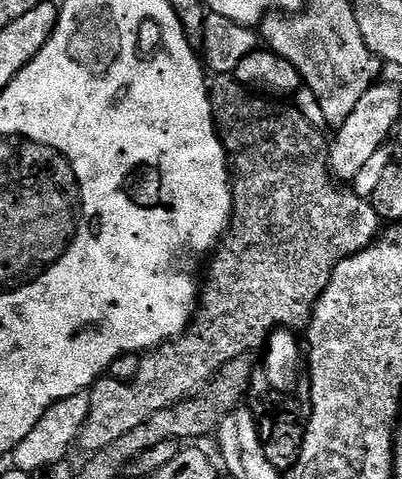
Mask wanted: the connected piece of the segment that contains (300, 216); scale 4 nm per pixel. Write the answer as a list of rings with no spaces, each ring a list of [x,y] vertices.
[[[231,74],[218,75],[214,80],[217,81],[212,81],[209,84],[209,101],[213,107],[213,121],[217,123],[217,133],[221,135],[221,141],[229,158],[229,170],[233,186],[233,217],[229,223],[229,230],[222,236],[221,243],[217,245],[211,259],[208,261],[207,272],[209,268],[209,277],[206,280],[204,277],[203,287],[199,292],[199,307],[192,324],[185,329],[185,333],[182,336],[165,341],[158,348],[144,353],[141,356],[139,370],[133,380],[126,382],[112,378],[102,378],[92,388],[88,389],[89,414],[79,437],[79,448],[82,448],[85,454],[103,450],[103,446],[111,446],[111,442],[123,438],[130,430],[135,430],[135,426],[140,426],[142,422],[147,422],[147,418],[151,418],[151,414],[159,414],[159,410],[167,410],[167,406],[175,406],[187,398],[196,396],[212,381],[217,373],[223,370],[223,366],[227,366],[227,362],[256,353],[256,348],[257,351],[264,349],[269,342],[269,337],[274,332],[278,330],[308,329],[309,322],[313,319],[315,306],[319,302],[323,290],[327,290],[335,266],[339,266],[341,260],[359,254],[362,250],[368,248],[374,240],[378,239],[379,233],[382,231],[383,222],[375,214],[372,203],[366,197],[355,194],[348,187],[339,186],[333,173],[330,172],[329,144],[327,140],[321,137],[323,135],[322,129],[311,126],[311,122],[307,122],[307,118],[303,118],[303,114],[292,103],[278,102],[276,99],[266,98],[258,93],[251,92],[248,88],[244,88]]]

